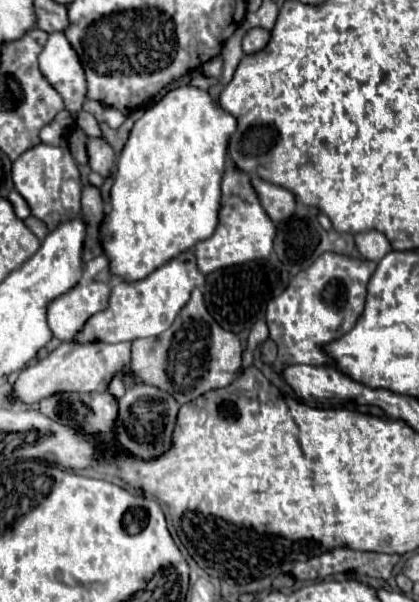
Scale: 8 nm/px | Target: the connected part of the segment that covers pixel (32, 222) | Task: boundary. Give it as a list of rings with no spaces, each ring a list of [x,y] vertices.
[[[34,216],[25,219],[24,223],[40,240],[43,240],[49,233],[46,225]]]

